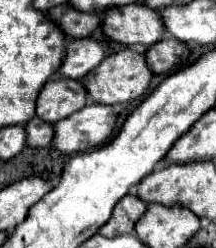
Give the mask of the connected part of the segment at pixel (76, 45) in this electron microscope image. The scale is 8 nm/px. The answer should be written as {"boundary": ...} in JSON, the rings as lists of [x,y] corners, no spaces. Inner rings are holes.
{"boundary":[[[93,37],[85,39],[71,39],[67,43],[67,57],[59,69],[63,77],[71,79],[85,79],[89,71],[93,71],[105,55],[109,55],[109,43],[107,41],[97,41]]]}

